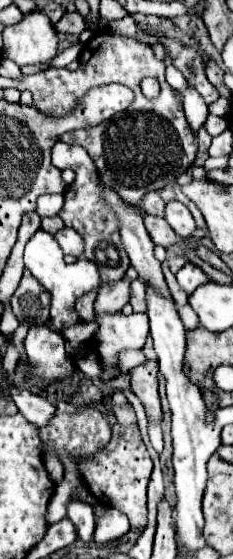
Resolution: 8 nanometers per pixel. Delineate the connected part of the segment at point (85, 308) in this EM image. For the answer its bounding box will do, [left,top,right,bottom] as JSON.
[75,287,101,321]

